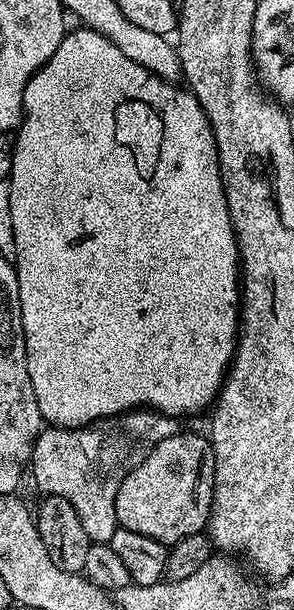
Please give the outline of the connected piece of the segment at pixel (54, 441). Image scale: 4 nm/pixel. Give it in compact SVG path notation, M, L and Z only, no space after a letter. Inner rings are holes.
M134 409L112 416L108 425L46 426L33 443L31 475L33 471L33 479L41 493L71 501L90 543L109 543L119 526L115 513L119 485L149 456L152 447L178 434L177 423L174 416L162 415L159 411Z

